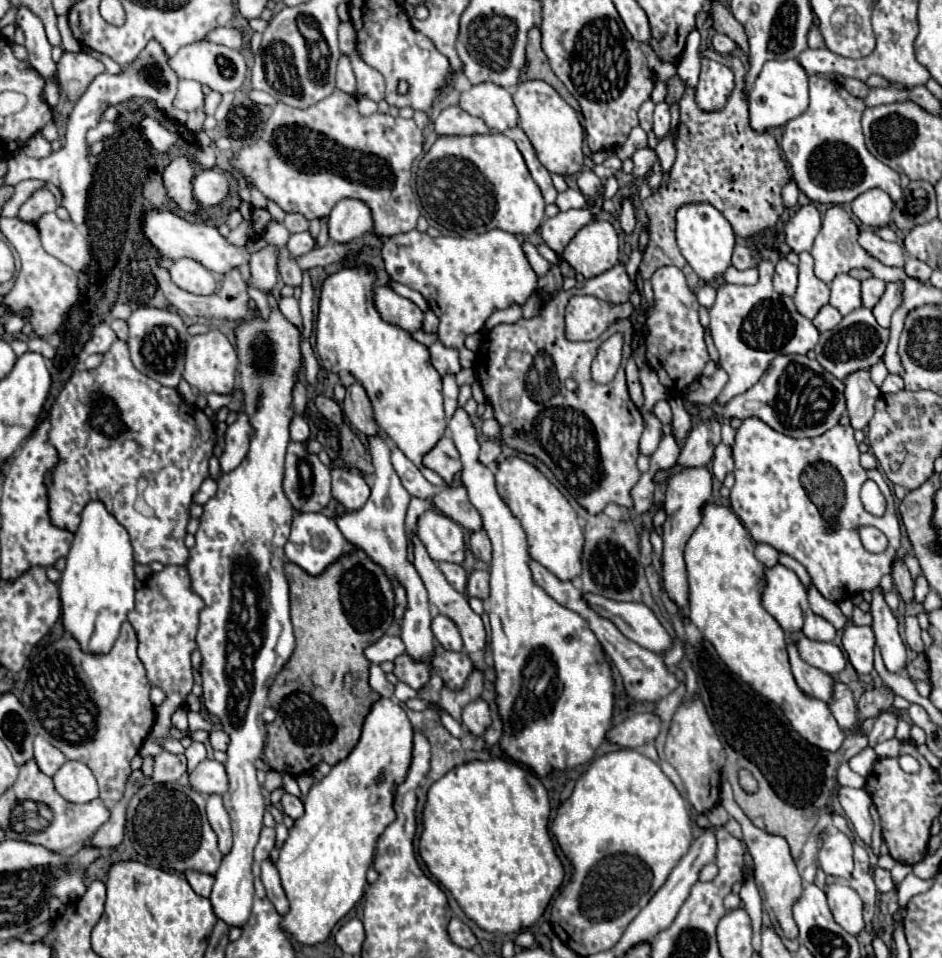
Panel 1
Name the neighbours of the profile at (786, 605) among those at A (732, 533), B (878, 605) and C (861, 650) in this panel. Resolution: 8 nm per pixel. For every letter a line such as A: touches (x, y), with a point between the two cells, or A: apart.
A: touches (766, 609)
B: apart
C: apart

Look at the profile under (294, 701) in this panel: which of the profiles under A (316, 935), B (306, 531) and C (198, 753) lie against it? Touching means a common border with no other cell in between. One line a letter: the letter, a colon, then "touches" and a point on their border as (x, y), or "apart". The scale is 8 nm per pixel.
A: touches (359, 734)
B: touches (324, 569)
C: apart

